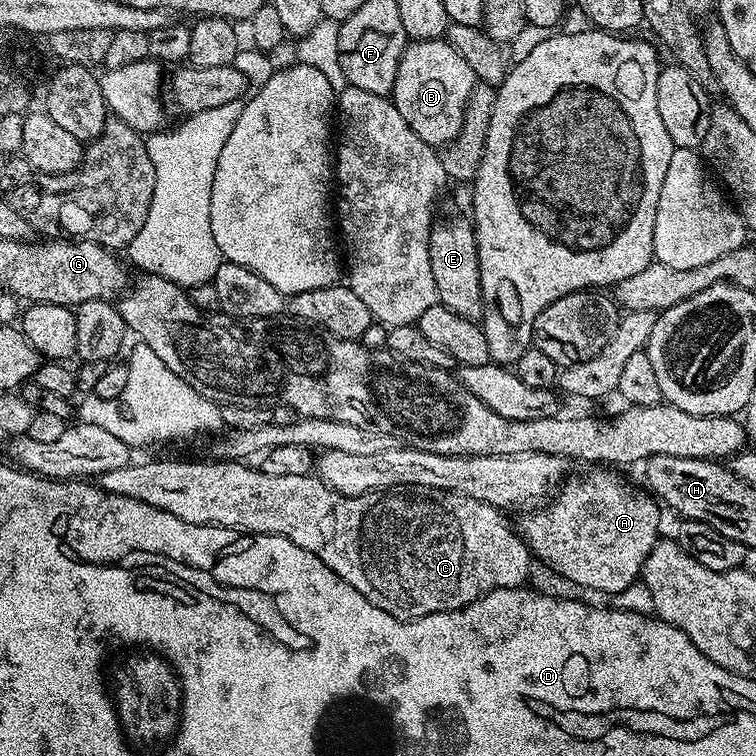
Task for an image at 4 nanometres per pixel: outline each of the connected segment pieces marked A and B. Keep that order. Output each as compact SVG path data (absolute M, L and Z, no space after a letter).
M588 471L592 472L585 476L569 475L551 497L552 505L545 512L533 511L531 514L521 515L524 517L518 523L518 531L539 563L541 560L542 563L549 564L558 575L565 576L570 583L577 584L580 588L615 594L641 579L646 558L662 536L661 505L647 491L635 492L622 477L612 473L615 471Z
M447 39L413 40L404 47L398 62L390 99L398 114L406 118L406 126L410 126L422 142L443 146L455 138L458 130L462 130L464 107L477 82L474 70L470 70L462 54L458 54Z

